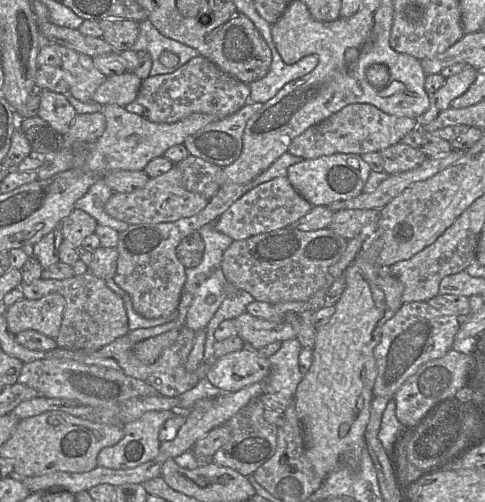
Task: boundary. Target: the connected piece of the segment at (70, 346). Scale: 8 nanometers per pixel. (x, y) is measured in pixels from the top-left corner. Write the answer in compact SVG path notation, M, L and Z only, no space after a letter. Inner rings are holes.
M89 271L64 280L40 278L30 284L22 283L20 289L26 299L40 299L50 293L58 293L65 298L62 324L55 338L59 348L70 351L96 351L129 332L122 298L106 285L105 280Z

